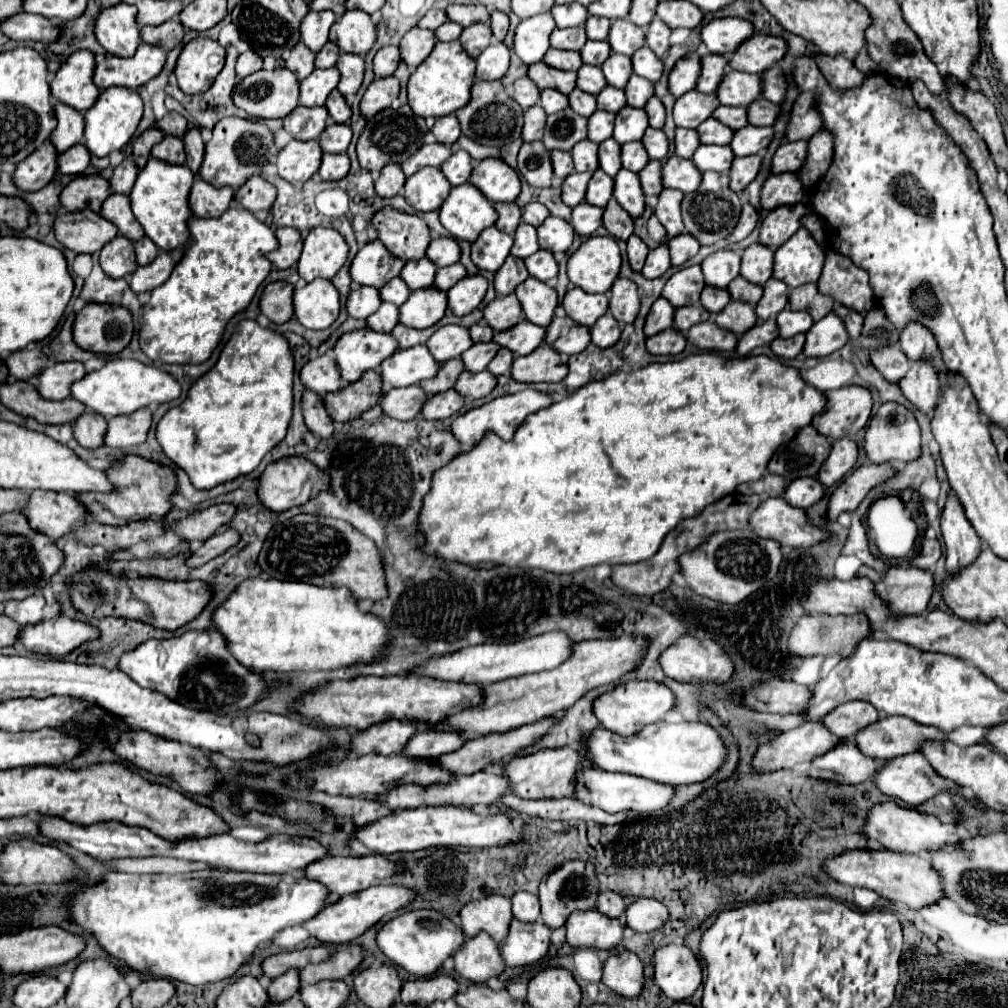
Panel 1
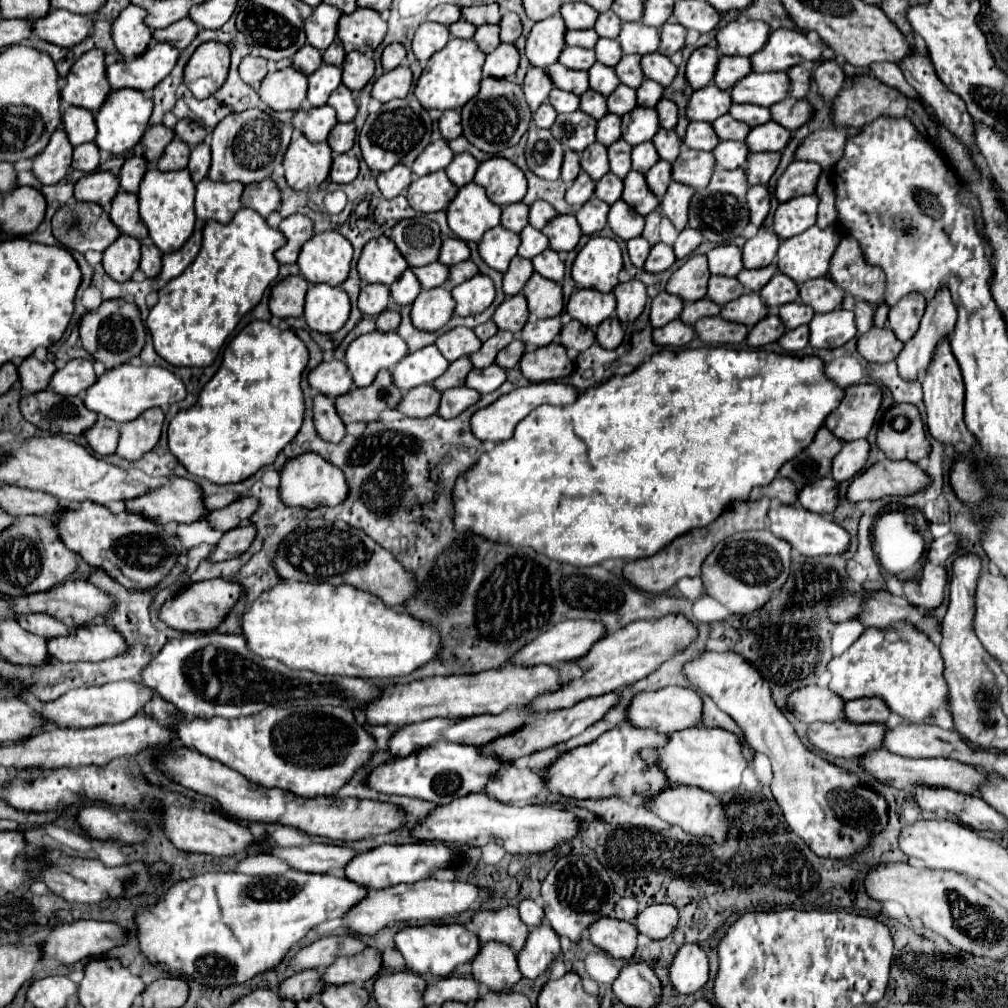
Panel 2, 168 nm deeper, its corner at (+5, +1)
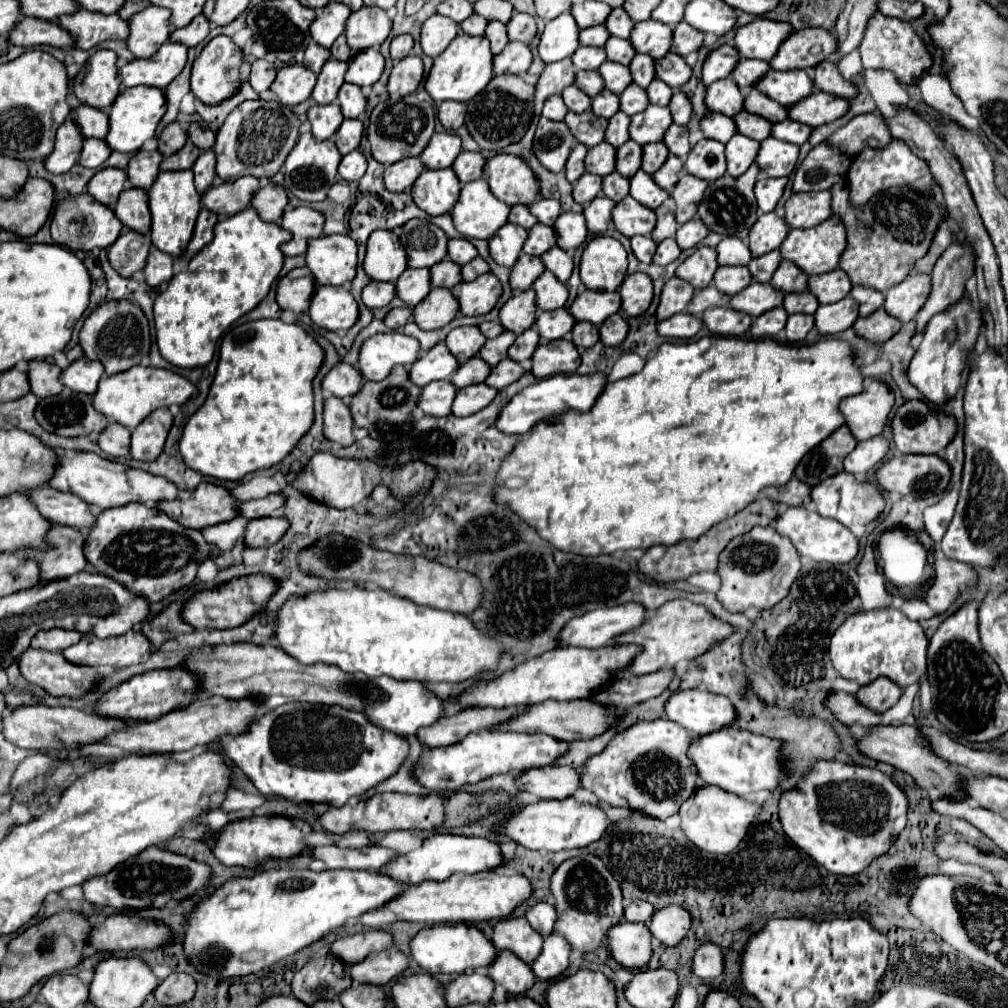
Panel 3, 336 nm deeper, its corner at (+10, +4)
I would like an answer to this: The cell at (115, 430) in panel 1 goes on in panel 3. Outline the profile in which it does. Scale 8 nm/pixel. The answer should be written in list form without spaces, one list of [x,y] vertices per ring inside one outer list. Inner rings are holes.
[[[168,408],[156,410],[150,414],[134,432],[132,432],[132,458],[134,460],[156,460],[168,438],[168,432],[174,424],[174,416]]]

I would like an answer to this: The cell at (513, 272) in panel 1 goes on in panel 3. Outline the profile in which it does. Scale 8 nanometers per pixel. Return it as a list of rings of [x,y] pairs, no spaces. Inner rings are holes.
[[[522,254],[516,262],[516,266],[512,268],[512,274],[510,274],[510,286],[514,292],[522,292],[522,290],[528,290],[534,280],[546,270],[544,262],[540,258],[534,258],[534,256],[528,256],[528,254]]]

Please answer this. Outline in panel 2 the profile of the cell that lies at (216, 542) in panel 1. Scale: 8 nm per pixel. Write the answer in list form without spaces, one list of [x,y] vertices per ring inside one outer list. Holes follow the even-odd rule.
[[[245,525],[245,527],[231,529],[213,547],[213,551],[209,555],[209,561],[225,561],[225,559],[239,557],[243,551],[247,551],[253,537],[255,537],[255,525]]]

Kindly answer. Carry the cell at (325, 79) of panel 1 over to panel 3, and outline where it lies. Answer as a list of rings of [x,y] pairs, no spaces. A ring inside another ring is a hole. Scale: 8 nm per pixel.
[[[330,58],[324,64],[324,70],[320,72],[312,92],[312,98],[316,100],[316,104],[332,104],[336,100],[338,90],[344,84],[346,70],[348,70],[348,62],[340,62],[334,58]]]

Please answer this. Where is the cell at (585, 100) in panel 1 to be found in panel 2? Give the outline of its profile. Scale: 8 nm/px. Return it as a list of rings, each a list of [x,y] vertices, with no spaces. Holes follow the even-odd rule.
[[[585,91],[581,95],[581,107],[579,107],[583,113],[595,117],[595,119],[601,119],[605,113],[607,113],[607,103],[605,103],[605,97],[599,95],[597,91]]]

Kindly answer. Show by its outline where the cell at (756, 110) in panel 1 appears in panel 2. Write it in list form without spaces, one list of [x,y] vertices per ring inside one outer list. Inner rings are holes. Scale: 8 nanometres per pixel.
[[[783,99],[775,105],[771,105],[771,119],[779,125],[783,125],[785,129],[789,131],[795,131],[799,129],[803,123],[809,121],[811,117],[811,105],[803,99]]]

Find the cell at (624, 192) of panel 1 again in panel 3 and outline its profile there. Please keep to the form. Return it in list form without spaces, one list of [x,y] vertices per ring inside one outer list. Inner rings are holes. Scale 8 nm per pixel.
[[[638,170],[632,178],[630,178],[630,196],[634,200],[638,200],[640,204],[648,206],[648,208],[658,208],[666,198],[670,198],[670,194],[666,190],[662,190],[650,174],[646,174],[644,170]]]

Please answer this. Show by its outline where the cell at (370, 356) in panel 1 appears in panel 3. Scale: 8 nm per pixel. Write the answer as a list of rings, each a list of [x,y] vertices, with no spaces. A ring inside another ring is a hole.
[[[386,332],[368,338],[360,348],[360,372],[366,380],[384,380],[396,364],[410,366],[420,358],[420,342],[400,332]]]

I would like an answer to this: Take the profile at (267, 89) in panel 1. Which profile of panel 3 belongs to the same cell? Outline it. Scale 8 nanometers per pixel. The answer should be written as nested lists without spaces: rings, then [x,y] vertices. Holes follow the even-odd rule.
[[[290,64],[278,70],[276,82],[272,84],[272,92],[280,98],[282,104],[294,106],[310,98],[312,88],[316,84],[316,74],[304,68],[302,64]]]

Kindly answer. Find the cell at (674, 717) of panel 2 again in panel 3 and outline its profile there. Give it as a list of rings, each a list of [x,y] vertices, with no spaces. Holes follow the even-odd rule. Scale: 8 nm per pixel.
[[[682,690],[666,702],[668,720],[680,722],[690,734],[704,736],[738,722],[738,714],[726,696],[712,694],[706,690]]]

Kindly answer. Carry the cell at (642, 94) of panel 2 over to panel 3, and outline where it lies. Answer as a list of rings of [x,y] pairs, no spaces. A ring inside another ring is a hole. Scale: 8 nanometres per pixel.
[[[654,78],[652,84],[648,86],[648,96],[650,96],[652,104],[656,104],[656,106],[668,106],[668,102],[672,98],[672,88],[666,82]]]

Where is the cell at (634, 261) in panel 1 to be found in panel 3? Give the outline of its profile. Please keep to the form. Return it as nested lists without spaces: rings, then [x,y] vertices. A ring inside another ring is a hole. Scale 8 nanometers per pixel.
[[[634,236],[632,238],[632,250],[636,254],[636,258],[644,264],[650,264],[652,262],[652,256],[656,252],[656,242],[650,238],[650,236]]]

